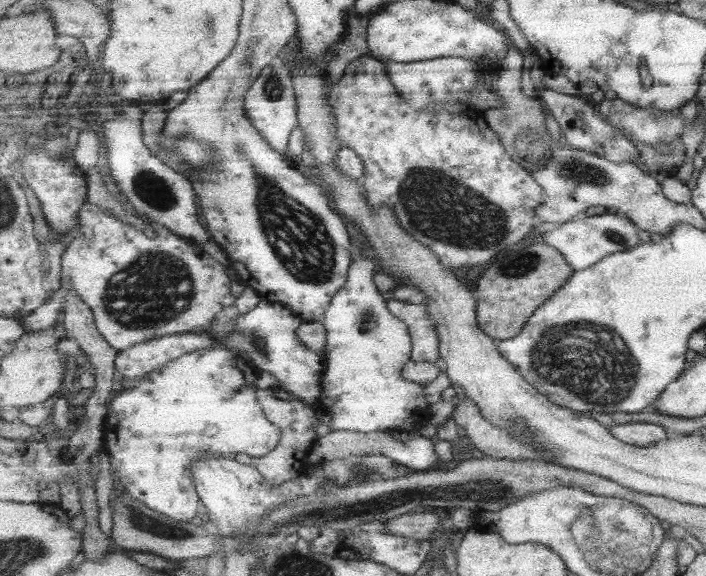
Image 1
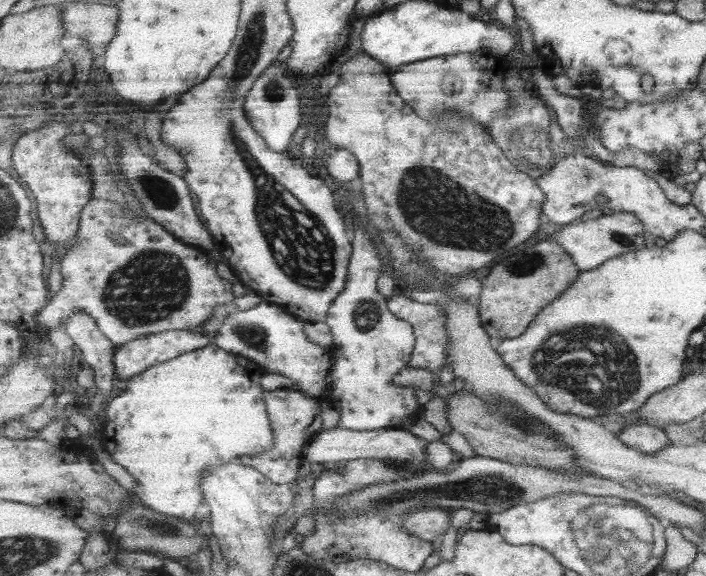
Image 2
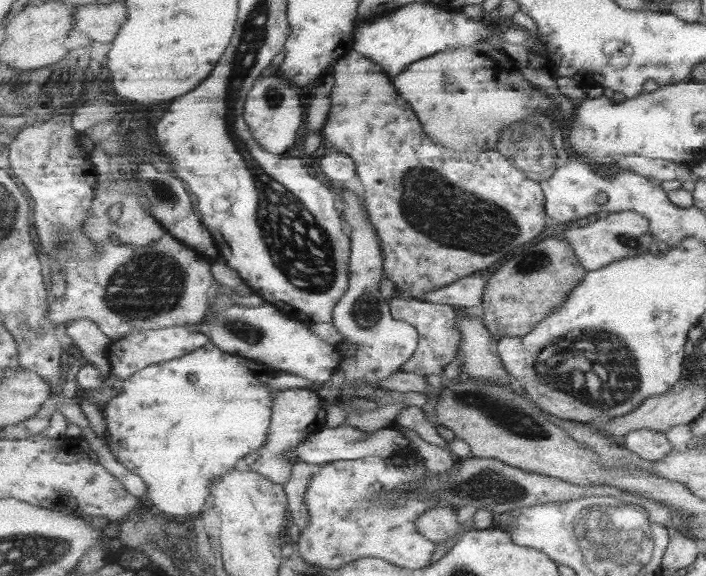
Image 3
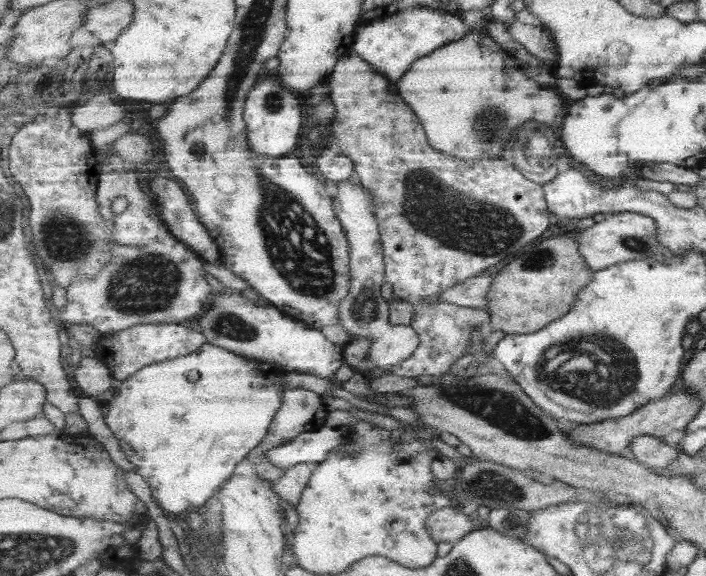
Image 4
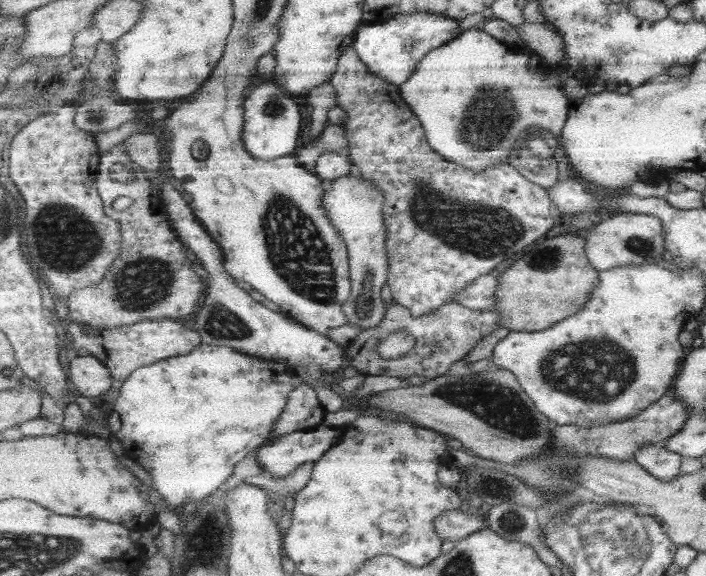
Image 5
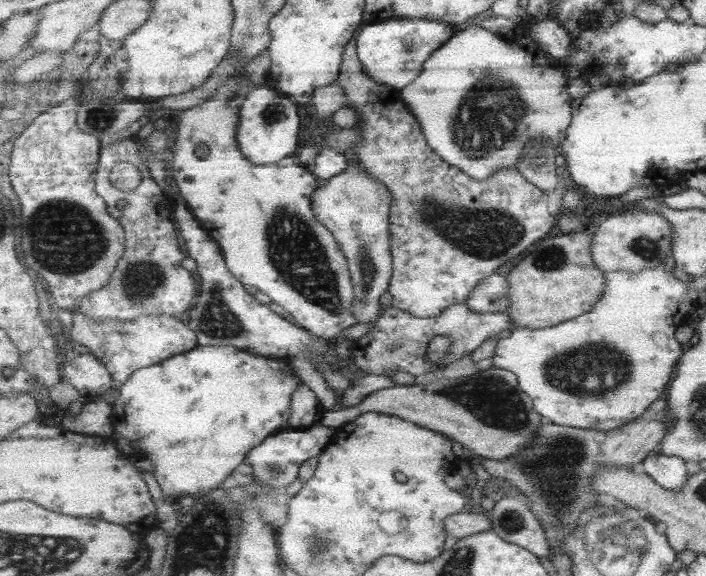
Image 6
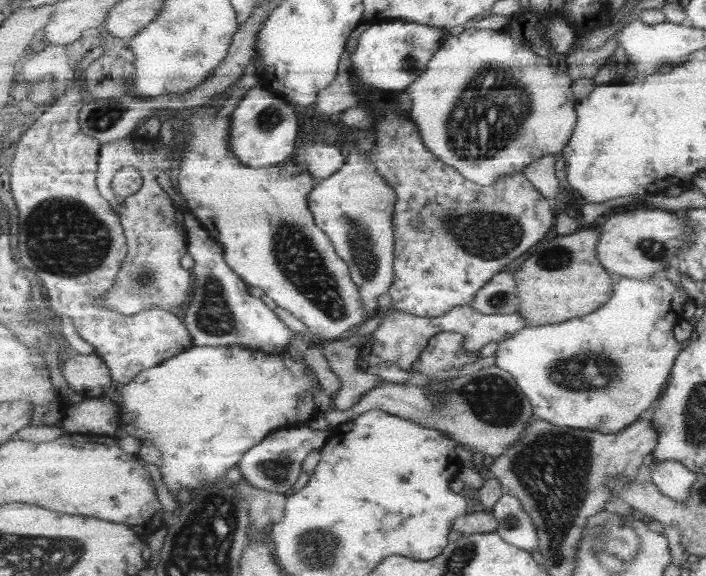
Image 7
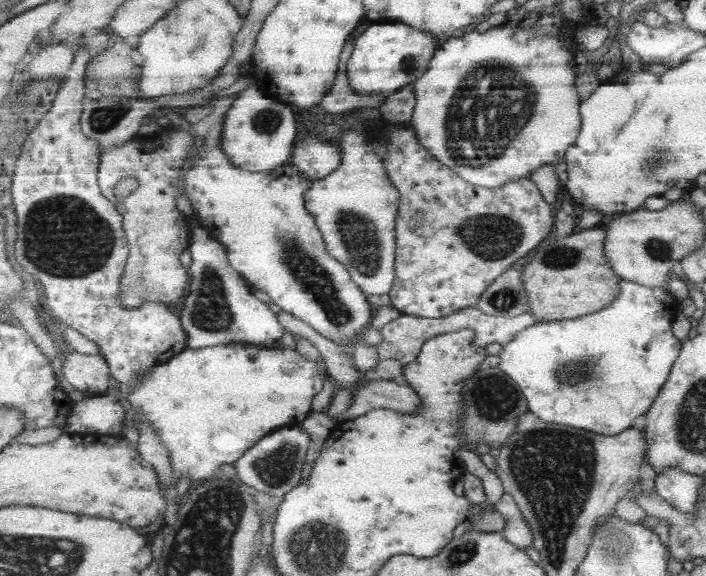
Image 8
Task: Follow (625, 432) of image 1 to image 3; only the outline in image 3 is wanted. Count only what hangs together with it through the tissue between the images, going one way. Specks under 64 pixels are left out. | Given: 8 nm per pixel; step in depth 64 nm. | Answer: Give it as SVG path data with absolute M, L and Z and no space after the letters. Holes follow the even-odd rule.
M637 429L625 436L622 444L645 461L657 461L672 452L672 444L661 431Z

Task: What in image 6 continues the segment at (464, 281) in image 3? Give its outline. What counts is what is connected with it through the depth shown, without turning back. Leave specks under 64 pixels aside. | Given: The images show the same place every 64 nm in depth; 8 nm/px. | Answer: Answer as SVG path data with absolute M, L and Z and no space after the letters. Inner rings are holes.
M493 273L480 282L480 285L472 292L472 296L469 296L469 301L466 303L480 313L505 313L511 305L508 282L507 276Z

